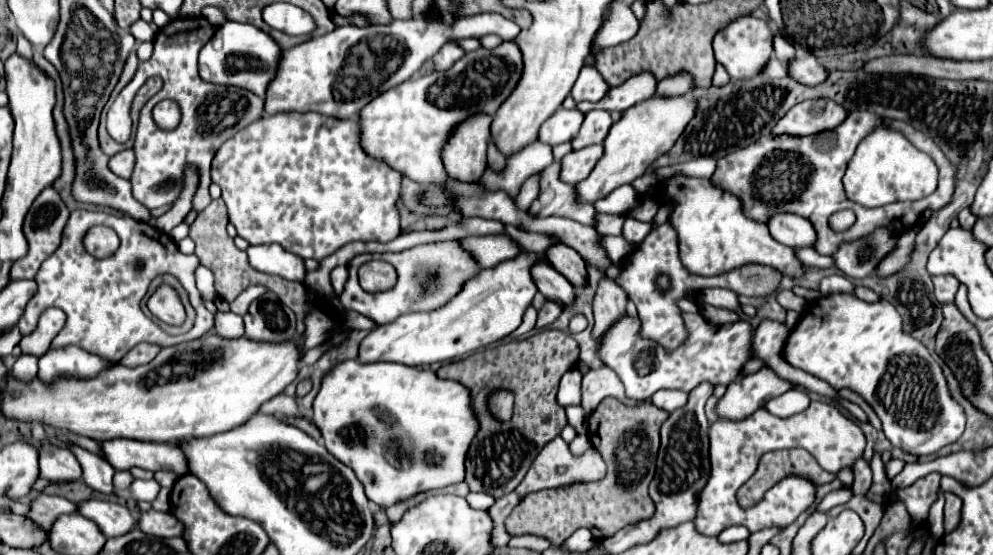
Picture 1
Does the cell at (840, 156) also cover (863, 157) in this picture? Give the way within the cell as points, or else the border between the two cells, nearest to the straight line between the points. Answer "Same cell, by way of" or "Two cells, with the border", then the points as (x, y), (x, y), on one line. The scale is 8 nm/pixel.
Two cells, with the border (884, 122), (875, 130), (872, 130), (871, 134), (861, 139), (848, 164), (844, 185), (846, 196), (860, 206), (877, 208), (892, 204)

